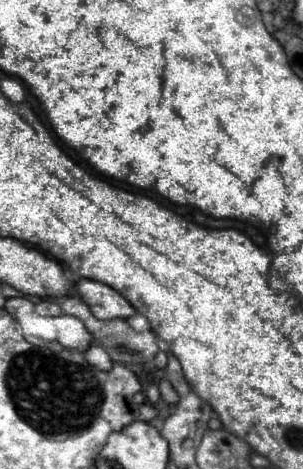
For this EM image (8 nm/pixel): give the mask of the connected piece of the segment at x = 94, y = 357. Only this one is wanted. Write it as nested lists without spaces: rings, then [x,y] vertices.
[[[91,343],[89,349],[83,353],[83,357],[87,359],[89,365],[95,365],[97,369],[111,369],[111,365],[113,365],[111,357],[107,357],[107,351],[97,343]]]

